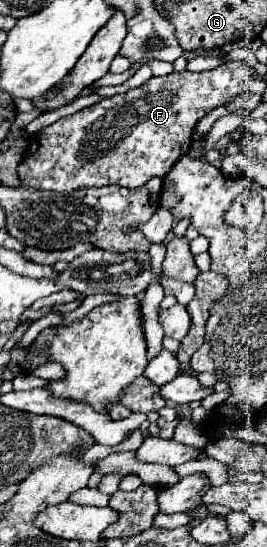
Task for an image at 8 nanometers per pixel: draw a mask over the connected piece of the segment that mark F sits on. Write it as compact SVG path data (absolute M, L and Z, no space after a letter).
M237 60L221 64L207 72L171 72L167 76L153 76L143 86L133 88L125 94L117 94L113 98L105 98L95 106L89 106L77 114L57 120L55 124L47 126L37 136L31 136L29 148L23 154L23 160L17 168L21 186L31 186L37 190L53 190L53 192L75 192L81 188L91 186L125 186L125 188L139 188L147 184L151 178L163 178L171 166L191 150L191 136L195 124L213 108L227 104L235 98L237 92L247 88L245 80L249 62Z

